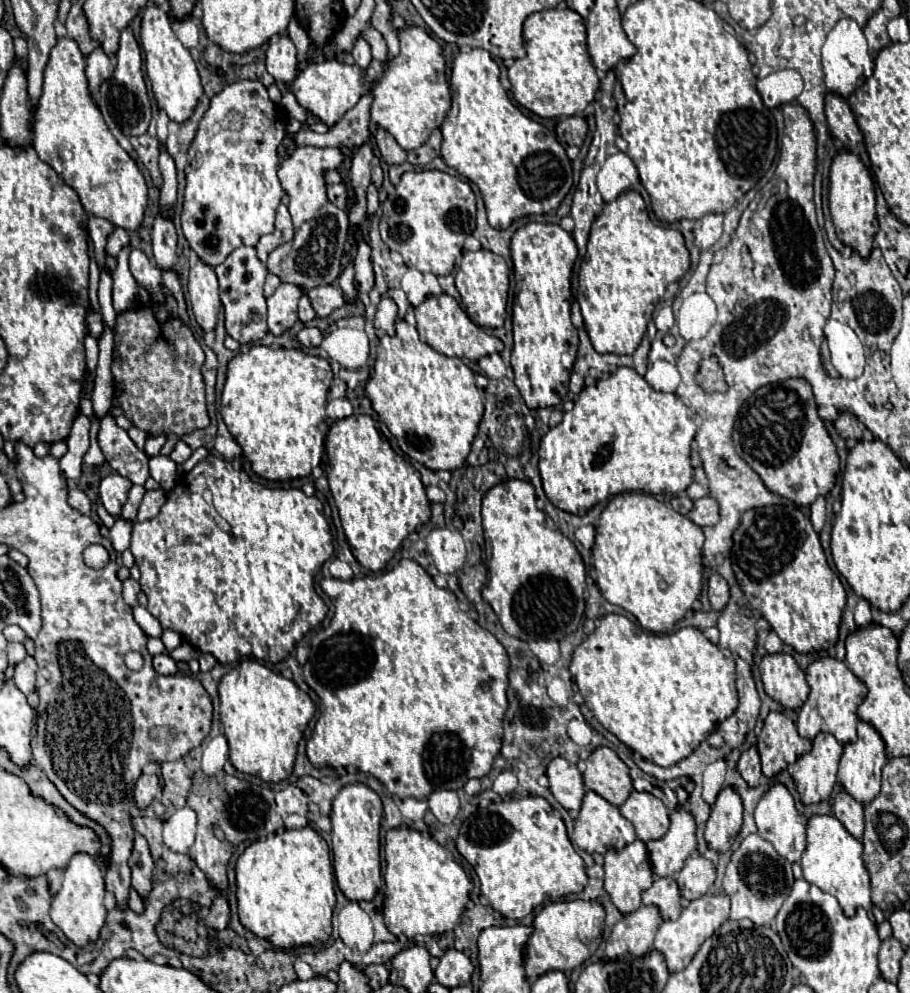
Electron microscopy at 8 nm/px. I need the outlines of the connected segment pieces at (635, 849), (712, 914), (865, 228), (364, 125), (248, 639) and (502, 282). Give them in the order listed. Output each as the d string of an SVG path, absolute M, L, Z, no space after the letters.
M636 838L632 844L626 844L624 848L618 848L618 850L608 850L604 854L604 888L606 892L610 894L612 902L616 904L616 908L626 914L626 912L632 912L636 910L642 900L642 892L646 888L652 886L654 878L652 878L652 864L650 864L650 858L648 858L648 850L646 850L646 842Z
M704 894L696 900L692 900L676 920L664 920L656 932L656 940L654 940L654 948L660 950L668 962L668 970L670 972L678 972L682 968L686 968L692 960L692 956L696 954L696 950L700 948L700 944L712 936L722 922L728 920L728 894Z
M842 150L840 154L834 156L832 166L830 166L828 204L830 204L830 214L836 226L838 238L844 244L850 244L862 258L870 256L872 240L874 240L874 234L878 232L878 220L876 220L876 210L874 210L874 204L876 204L874 182L858 154Z
M374 84L372 88L356 102L354 108L350 108L342 120L330 128L326 134L318 134L312 132L310 128L300 130L294 138L294 142L298 146L302 144L312 144L312 146L344 146L344 148L358 148L366 136L370 136L368 132L368 124L370 124L370 106L372 106L372 92L374 92Z
M208 454L186 476L182 476L182 480L174 486L174 490L168 492L166 504L162 506L158 516L144 520L144 522L134 522L130 552L134 554L136 564L140 566L140 586L148 598L146 608L150 610L150 614L160 620L162 628L172 628L172 630L180 632L194 648L198 648L200 652L210 652L212 656L216 656L216 660L220 664L232 664L242 658L260 658L264 662L276 664L276 662L284 660L292 652L296 642L302 640L302 636L310 628L318 626L326 618L326 612L328 612L328 606L314 590L314 574L322 568L322 564L334 552L330 524L322 512L322 502L316 496L306 496L298 488L288 488L288 490L286 488L268 488L264 484L252 482L244 470L232 468L230 462L226 462L214 454Z
M463 248L462 264L455 273L455 286L460 292L461 306L474 324L484 328L502 328L508 300L508 266L502 256L484 248L478 252L468 252Z

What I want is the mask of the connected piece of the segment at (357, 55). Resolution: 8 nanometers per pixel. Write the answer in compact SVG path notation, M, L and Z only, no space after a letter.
M360 36L360 38L356 40L356 46L354 46L354 50L352 50L352 56L354 56L356 64L358 64L362 70L366 70L368 64L372 62L372 48L368 48L368 40L364 40L364 36Z

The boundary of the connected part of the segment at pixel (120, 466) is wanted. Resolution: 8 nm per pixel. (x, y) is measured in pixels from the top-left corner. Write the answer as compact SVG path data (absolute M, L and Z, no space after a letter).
M104 416L98 432L98 444L110 468L134 484L148 480L148 456L134 446L126 430L118 428L112 416Z

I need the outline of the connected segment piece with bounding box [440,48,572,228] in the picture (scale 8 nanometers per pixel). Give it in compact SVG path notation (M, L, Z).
M472 48L470 52L458 52L452 64L450 76L450 96L452 108L448 110L442 122L442 158L448 166L456 168L462 176L474 182L484 198L488 222L494 228L508 228L512 220L528 214L544 214L556 210L558 204L572 188L572 166L558 144L558 140L538 122L524 116L518 106L510 100L506 90L500 84L498 64L490 58L490 52L484 48Z

